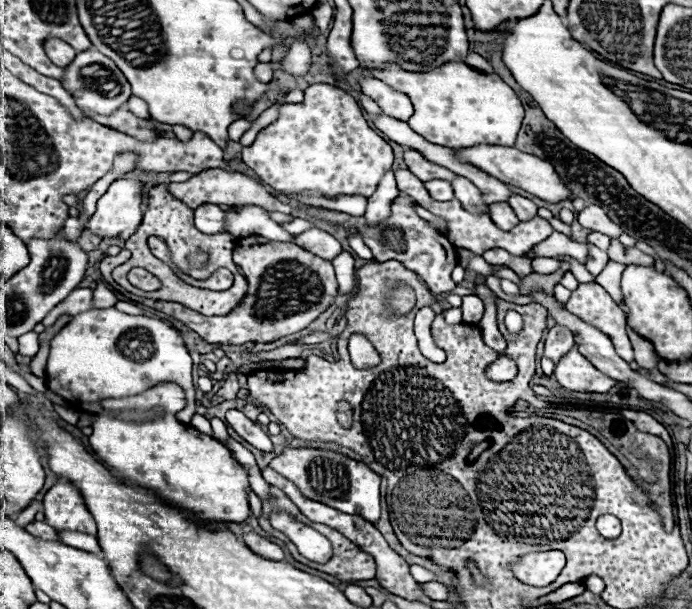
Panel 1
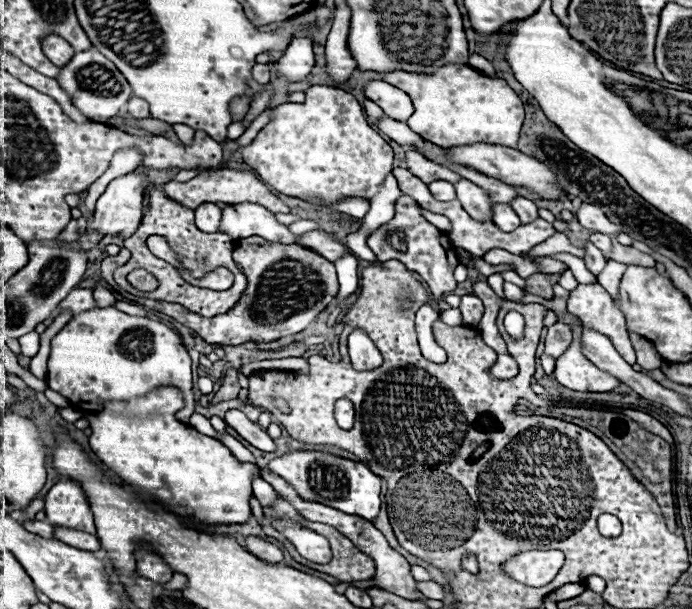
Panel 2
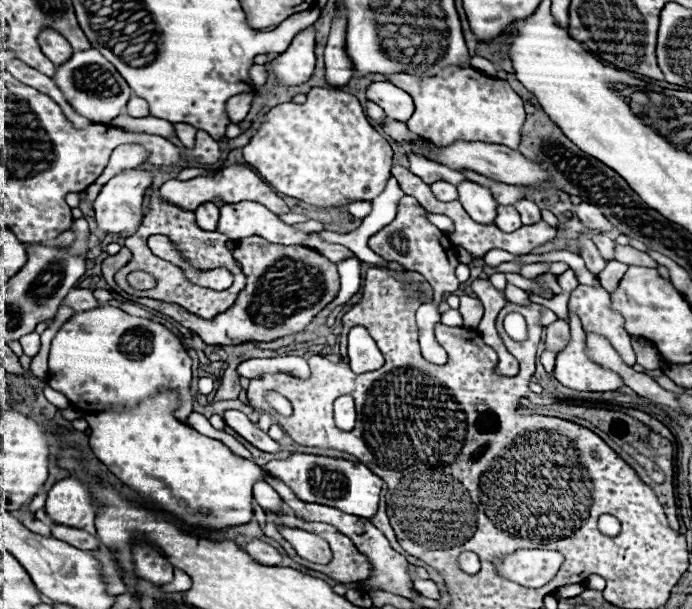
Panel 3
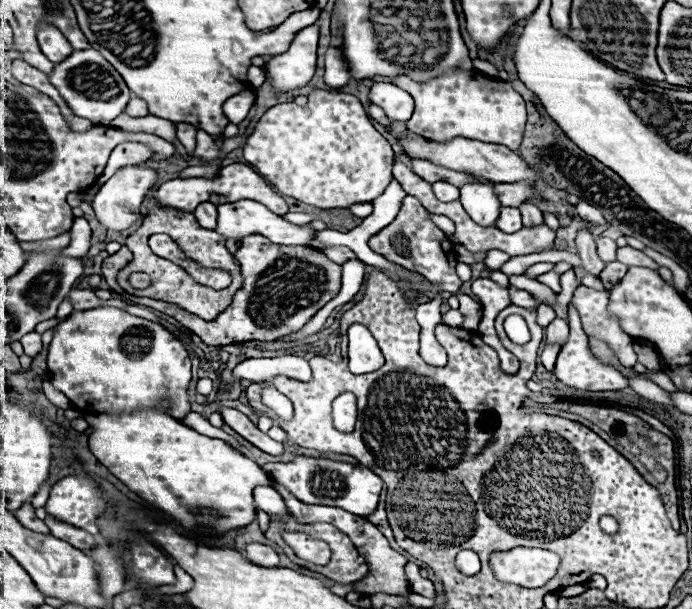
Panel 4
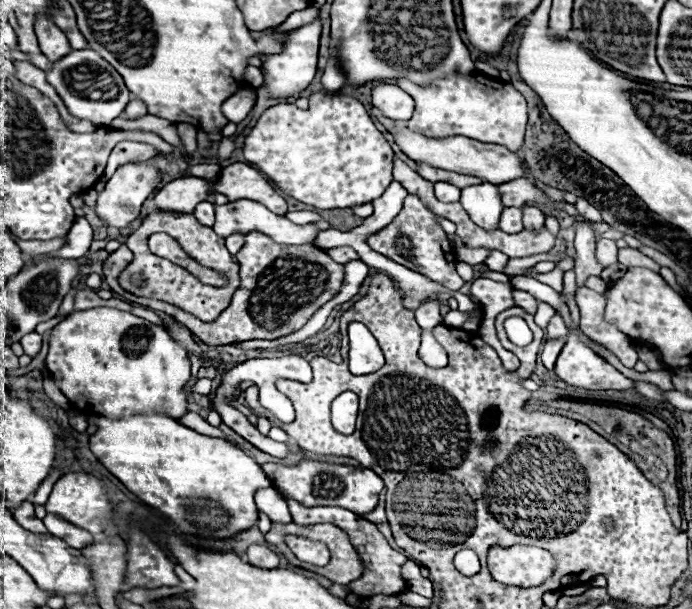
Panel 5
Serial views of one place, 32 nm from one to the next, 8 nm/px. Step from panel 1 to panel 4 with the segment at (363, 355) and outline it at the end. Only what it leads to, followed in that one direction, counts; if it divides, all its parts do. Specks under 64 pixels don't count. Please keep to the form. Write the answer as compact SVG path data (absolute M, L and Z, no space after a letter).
M352 324L348 328L348 338L350 338L350 346L348 346L350 370L354 374L376 372L378 368L384 366L384 356L366 326Z

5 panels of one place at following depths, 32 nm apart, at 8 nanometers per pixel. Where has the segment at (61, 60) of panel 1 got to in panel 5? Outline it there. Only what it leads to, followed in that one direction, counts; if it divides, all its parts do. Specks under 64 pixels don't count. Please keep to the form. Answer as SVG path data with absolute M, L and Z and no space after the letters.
M48 14L36 16L34 30L40 42L42 54L46 54L50 60L60 60L60 56L66 56L72 50L64 32L50 20Z

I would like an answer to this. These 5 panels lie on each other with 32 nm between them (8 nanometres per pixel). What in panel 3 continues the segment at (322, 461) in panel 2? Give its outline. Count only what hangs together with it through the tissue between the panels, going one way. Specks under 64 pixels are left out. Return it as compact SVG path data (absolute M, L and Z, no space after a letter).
M292 454L288 460L272 460L264 470L278 480L282 480L290 490L310 504L324 504L340 508L348 514L362 518L372 518L378 510L378 498L382 490L382 478L370 472L364 464L352 464L346 460L336 460L328 456L310 456L310 454Z

